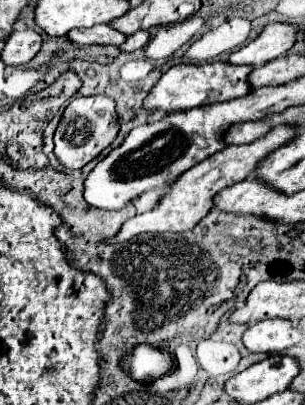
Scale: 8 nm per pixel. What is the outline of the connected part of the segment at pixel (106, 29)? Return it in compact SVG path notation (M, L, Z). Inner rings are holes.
M98 24L92 28L74 28L70 34L74 44L114 44L120 46L126 42L126 34L110 28L108 24Z

